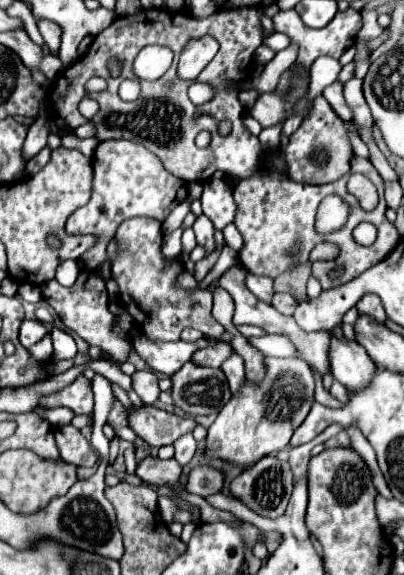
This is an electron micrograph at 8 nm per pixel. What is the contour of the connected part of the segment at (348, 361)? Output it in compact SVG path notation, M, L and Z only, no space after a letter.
M331 337L329 347L331 373L347 389L365 389L377 371L375 363L369 359L367 351L357 341L347 341Z

